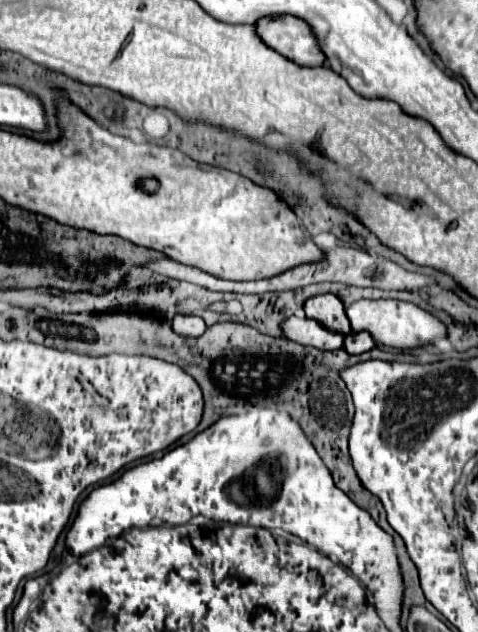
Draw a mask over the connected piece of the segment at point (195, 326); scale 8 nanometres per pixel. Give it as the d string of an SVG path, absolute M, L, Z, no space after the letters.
M175 316L173 320L171 320L171 328L173 328L173 332L175 334L179 334L179 336L187 336L187 338L199 338L205 330L207 330L207 326L205 326L205 322L201 320L201 318L195 318L195 316Z

